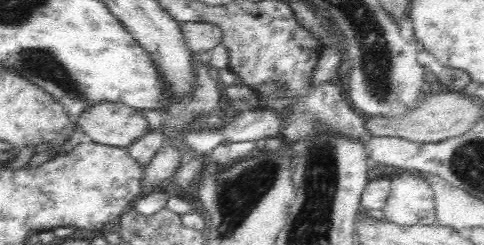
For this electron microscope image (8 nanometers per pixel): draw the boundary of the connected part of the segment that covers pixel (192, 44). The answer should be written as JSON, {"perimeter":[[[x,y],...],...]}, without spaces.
{"perimeter":[[[204,22],[181,25],[188,50],[193,55],[210,53],[214,47],[223,44],[223,31],[216,25]]]}

